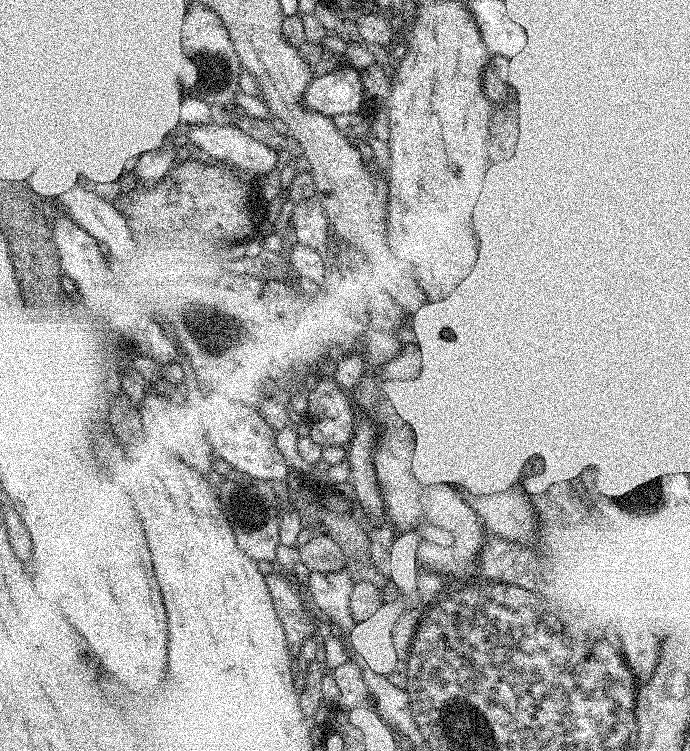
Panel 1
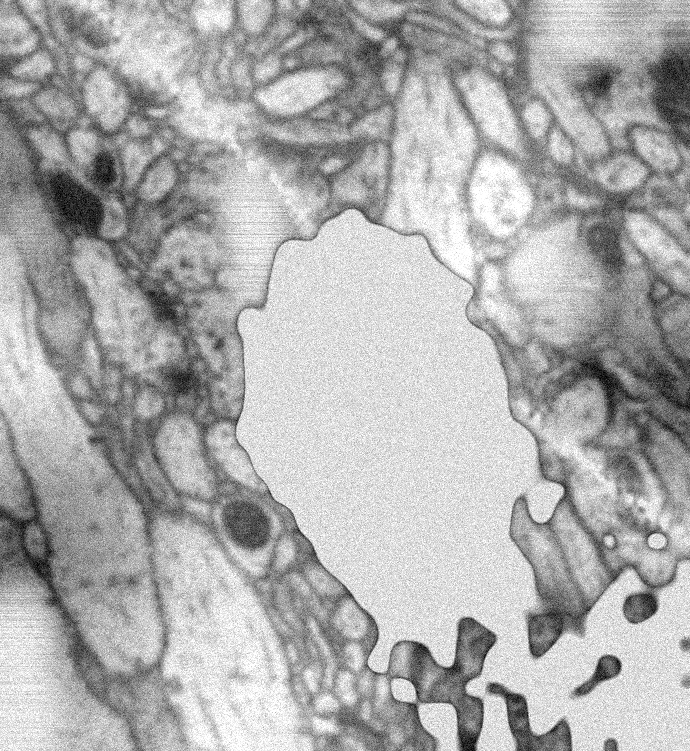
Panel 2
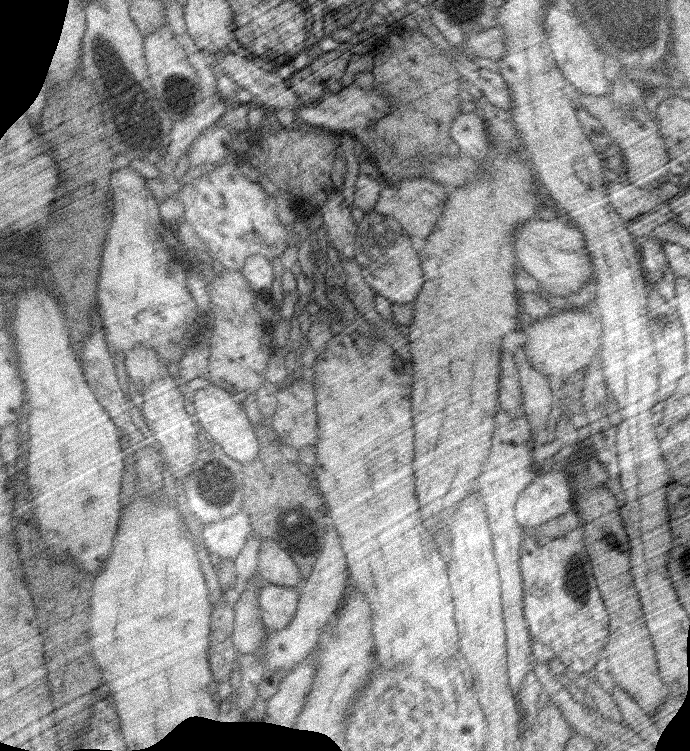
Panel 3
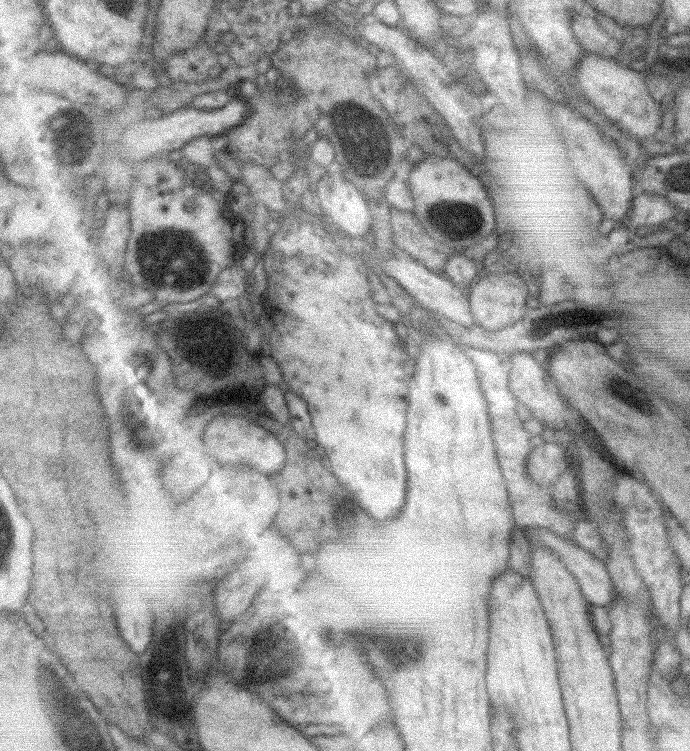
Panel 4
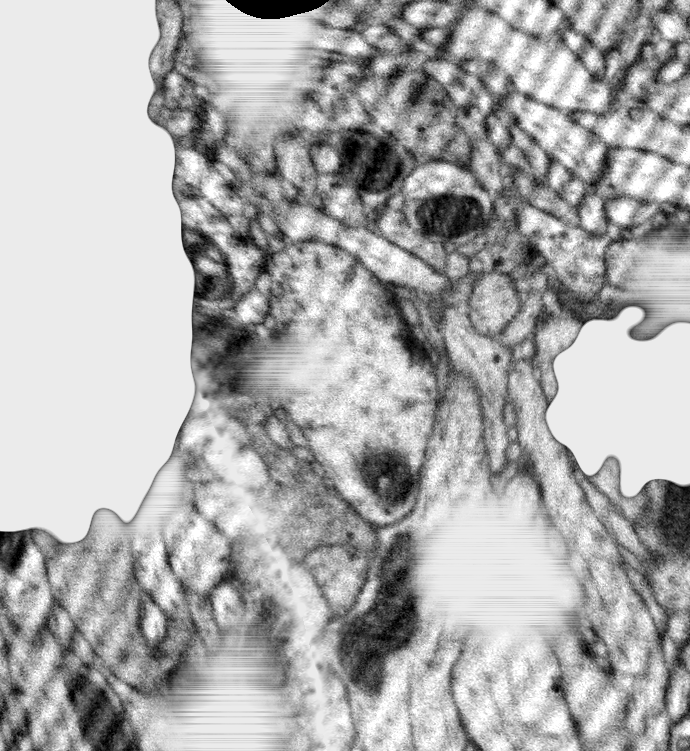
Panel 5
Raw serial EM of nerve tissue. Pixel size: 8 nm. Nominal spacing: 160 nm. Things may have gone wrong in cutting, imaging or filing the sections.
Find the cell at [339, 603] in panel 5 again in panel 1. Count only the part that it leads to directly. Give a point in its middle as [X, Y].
[320, 554]

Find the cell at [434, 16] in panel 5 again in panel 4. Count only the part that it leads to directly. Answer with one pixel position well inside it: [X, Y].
[451, 1]

